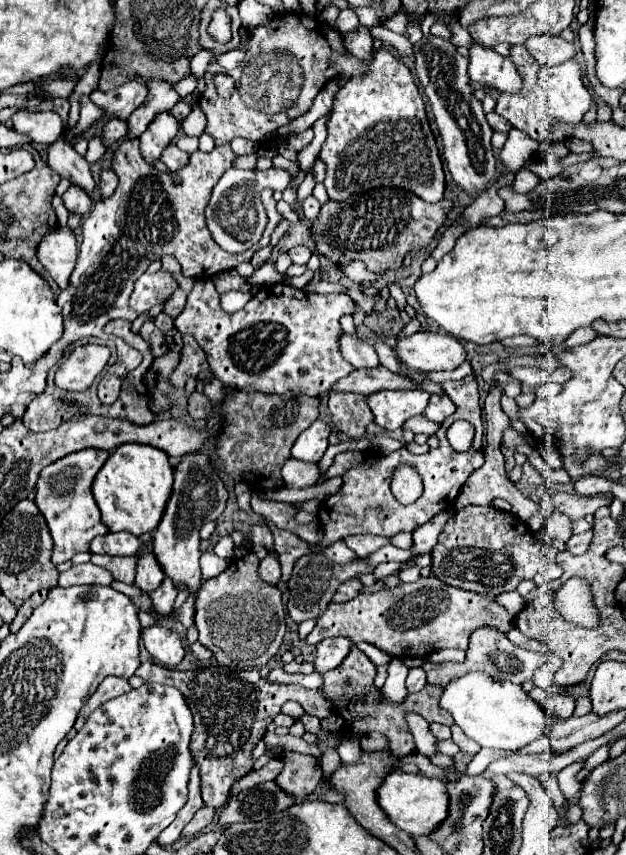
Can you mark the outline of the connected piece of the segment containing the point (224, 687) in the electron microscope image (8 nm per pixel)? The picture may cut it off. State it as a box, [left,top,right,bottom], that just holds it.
[136,664,332,810]

